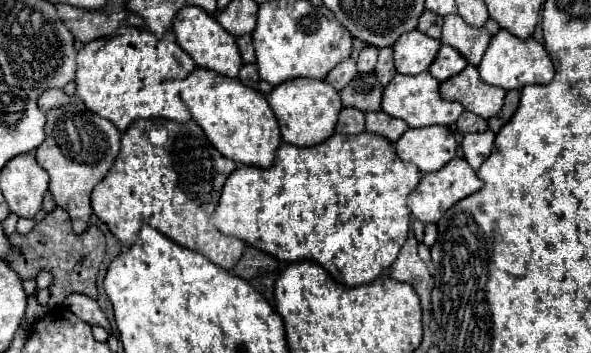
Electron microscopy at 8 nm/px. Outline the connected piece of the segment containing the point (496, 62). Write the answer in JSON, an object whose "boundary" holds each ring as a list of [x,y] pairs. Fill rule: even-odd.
{"boundary":[[[500,30],[496,36],[492,36],[490,46],[478,66],[478,72],[486,84],[500,86],[504,90],[520,90],[528,84],[548,84],[554,78],[554,64],[546,48],[534,38],[520,40],[510,32]]]}

